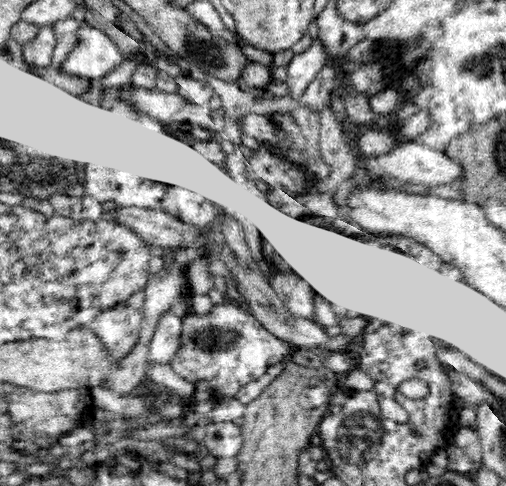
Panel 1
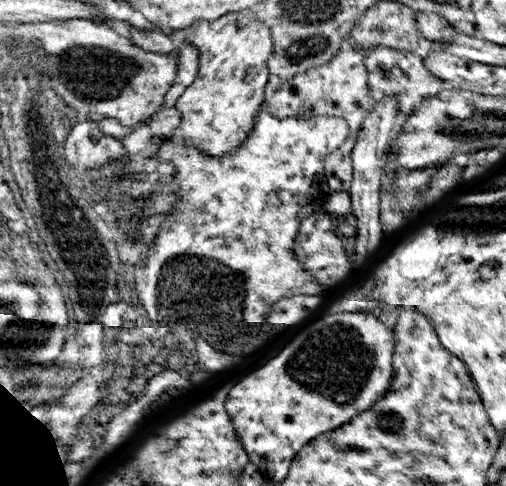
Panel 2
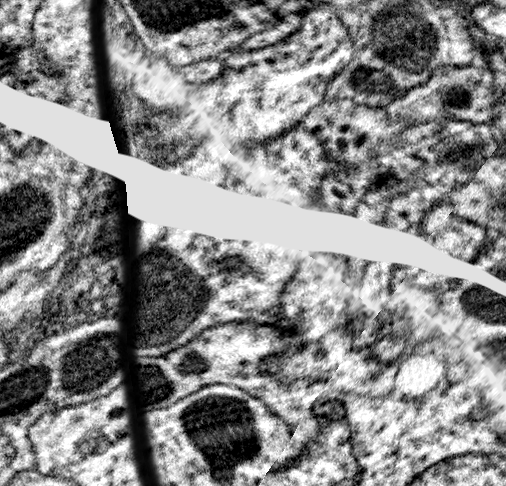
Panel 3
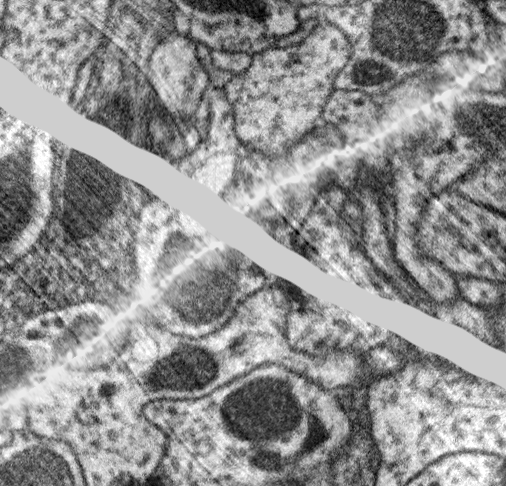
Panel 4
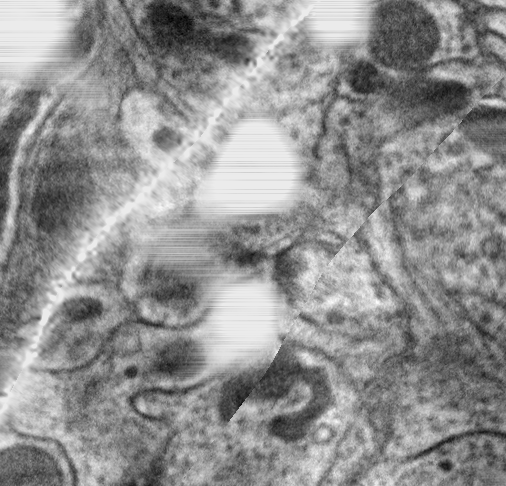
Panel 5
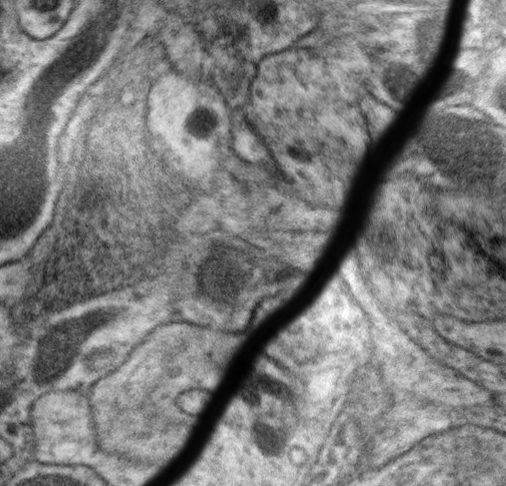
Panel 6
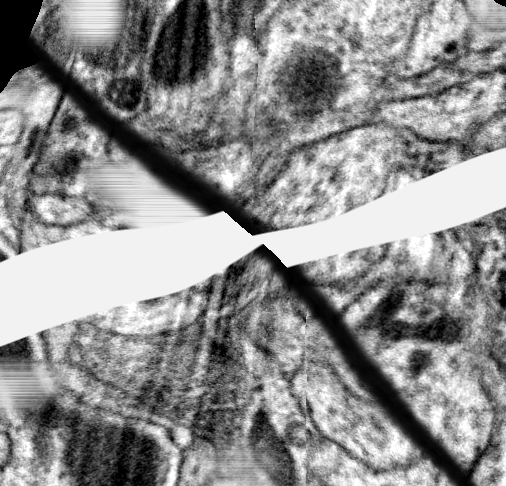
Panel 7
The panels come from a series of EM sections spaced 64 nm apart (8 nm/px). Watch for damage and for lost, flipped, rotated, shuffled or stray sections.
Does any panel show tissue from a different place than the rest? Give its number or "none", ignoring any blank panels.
1

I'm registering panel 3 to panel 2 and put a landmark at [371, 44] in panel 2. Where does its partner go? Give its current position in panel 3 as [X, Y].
[441, 106]

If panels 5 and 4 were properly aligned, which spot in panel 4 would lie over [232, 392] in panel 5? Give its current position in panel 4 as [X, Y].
[243, 404]

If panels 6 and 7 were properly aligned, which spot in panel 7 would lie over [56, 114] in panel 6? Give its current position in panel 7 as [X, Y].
[54, 393]

